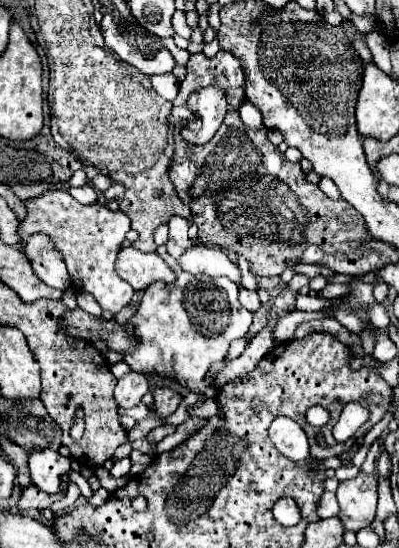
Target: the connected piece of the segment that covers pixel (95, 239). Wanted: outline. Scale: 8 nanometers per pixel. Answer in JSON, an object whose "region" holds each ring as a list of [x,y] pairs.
{"region":[[[48,191],[36,199],[26,201],[26,209],[28,215],[24,221],[20,221],[18,229],[22,245],[28,241],[32,233],[46,231],[52,237],[56,249],[64,255],[72,283],[80,283],[82,291],[92,293],[104,311],[116,315],[122,307],[130,303],[134,289],[122,277],[118,277],[114,269],[116,255],[130,229],[126,213],[110,211],[106,205],[100,203],[80,205],[68,191]]]}

